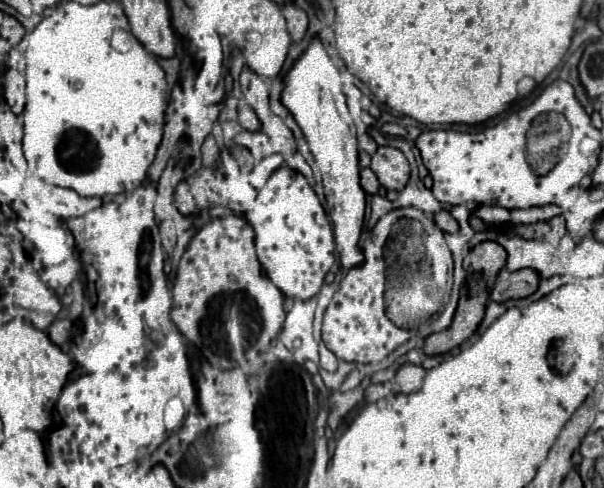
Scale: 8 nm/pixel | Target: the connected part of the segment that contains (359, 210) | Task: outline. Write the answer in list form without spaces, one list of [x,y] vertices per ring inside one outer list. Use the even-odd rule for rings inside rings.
[[[318,37],[312,39],[304,55],[294,63],[294,67],[284,77],[282,103],[288,107],[288,111],[300,125],[302,133],[306,135],[310,151],[320,167],[322,183],[330,197],[328,211],[334,223],[334,237],[338,245],[336,249],[338,249],[340,265],[342,269],[358,267],[364,261],[364,253],[358,247],[358,241],[364,225],[366,193],[360,187],[356,127],[346,107],[346,97],[342,93],[342,83],[340,83],[340,71],[326,55]]]

